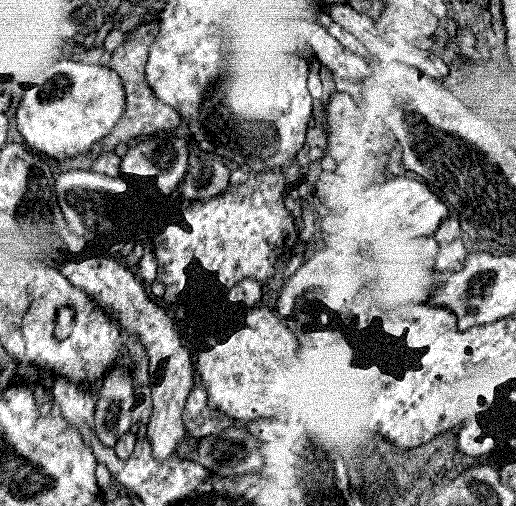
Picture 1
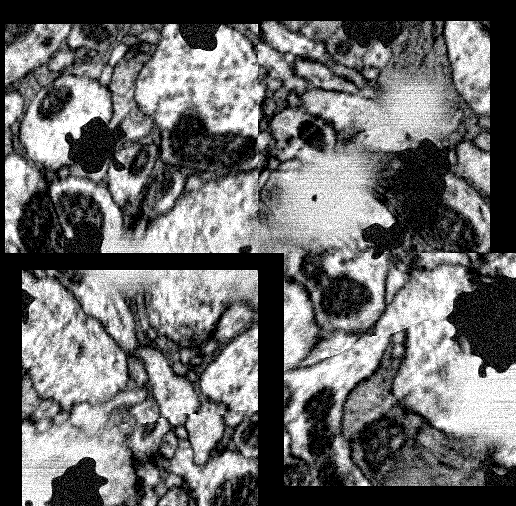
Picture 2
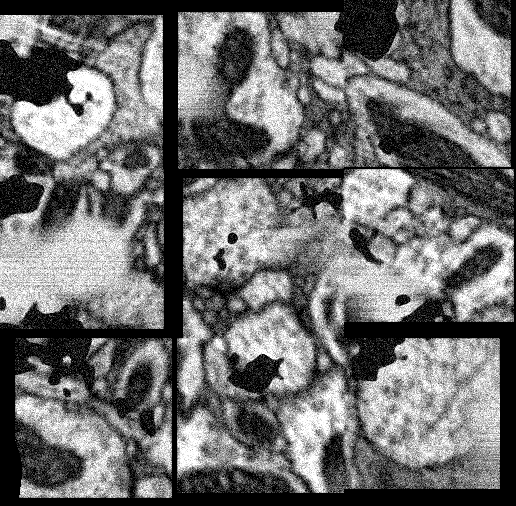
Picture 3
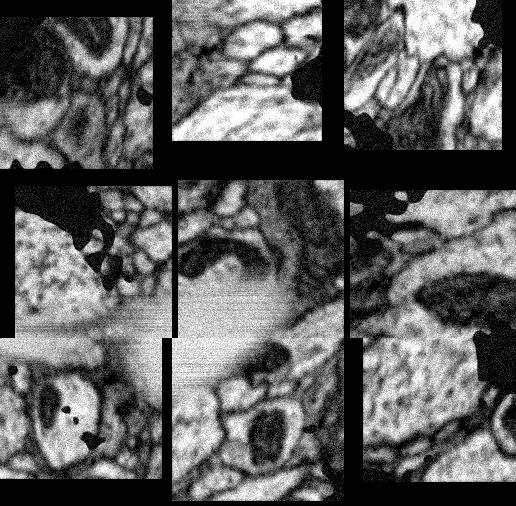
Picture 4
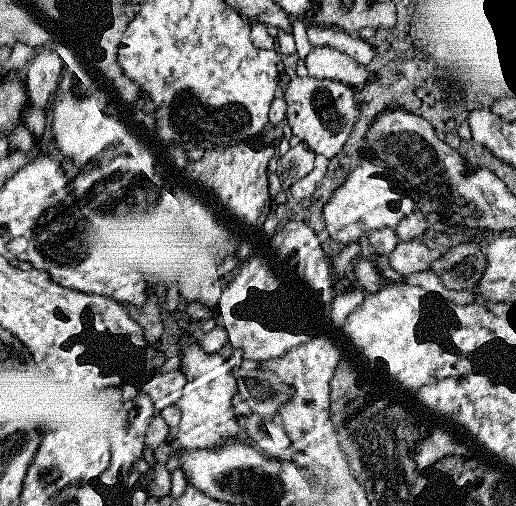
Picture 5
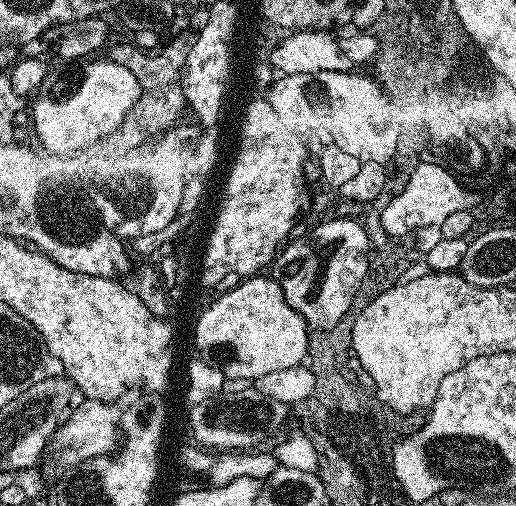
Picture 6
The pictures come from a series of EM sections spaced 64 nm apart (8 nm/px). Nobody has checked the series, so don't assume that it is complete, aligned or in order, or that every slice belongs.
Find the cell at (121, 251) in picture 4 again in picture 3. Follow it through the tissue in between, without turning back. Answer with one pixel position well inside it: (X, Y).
(280, 47)

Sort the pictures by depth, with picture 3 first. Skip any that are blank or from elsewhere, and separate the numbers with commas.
3, 1, 2, 5, 6, 4

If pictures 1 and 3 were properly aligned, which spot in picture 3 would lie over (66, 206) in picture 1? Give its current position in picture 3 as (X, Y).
(90, 196)

